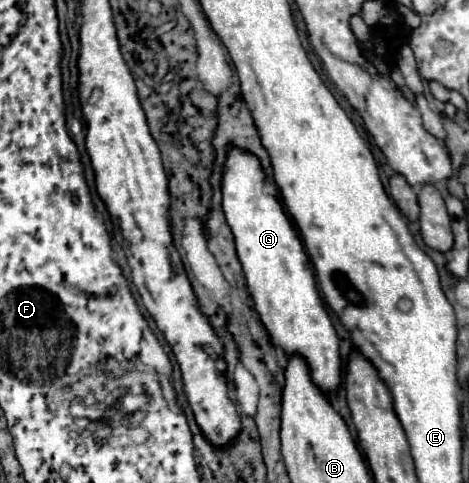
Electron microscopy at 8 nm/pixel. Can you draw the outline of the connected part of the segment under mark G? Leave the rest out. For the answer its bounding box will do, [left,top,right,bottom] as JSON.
[223,147,341,397]

